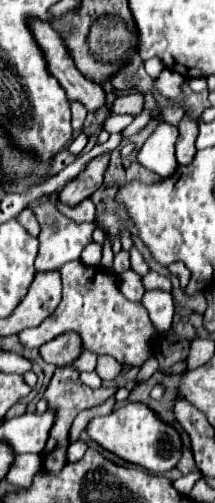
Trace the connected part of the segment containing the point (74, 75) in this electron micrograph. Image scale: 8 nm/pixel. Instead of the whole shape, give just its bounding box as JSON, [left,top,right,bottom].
[31,21,105,111]

